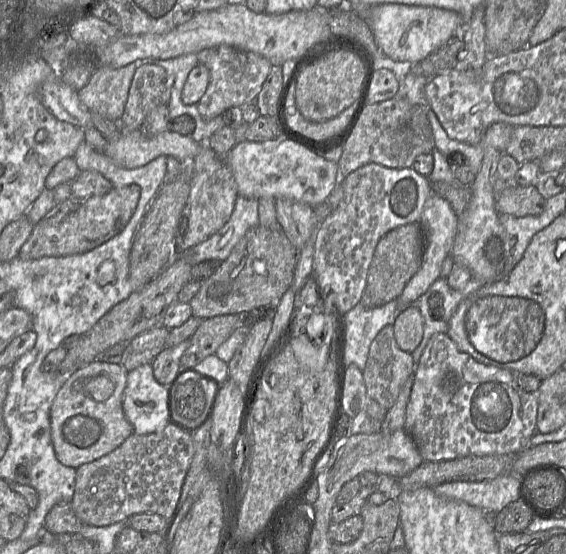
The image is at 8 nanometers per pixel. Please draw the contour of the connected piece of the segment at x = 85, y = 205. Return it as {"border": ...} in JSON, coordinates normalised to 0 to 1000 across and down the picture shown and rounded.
{"border":[[[244,334],[200,336],[184,352],[159,357],[127,354],[99,368],[64,406],[41,440],[34,462],[44,469],[155,455],[212,421],[240,381],[247,356]]]}

